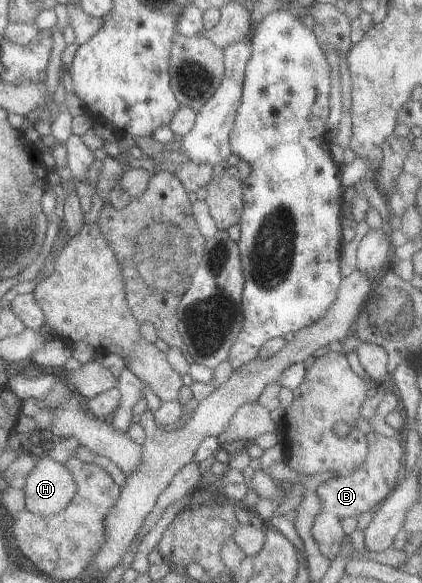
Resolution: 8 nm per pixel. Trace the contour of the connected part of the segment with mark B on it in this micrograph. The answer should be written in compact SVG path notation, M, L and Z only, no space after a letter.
M370 431L365 438L367 439L367 454L364 461L348 475L337 475L319 483L315 490L320 501L320 513L315 515L309 532L316 542L318 551L330 561L338 553L345 537L340 528L340 519L357 518L365 511L374 510L396 485L398 466L403 462L404 444L401 437L388 437Z

